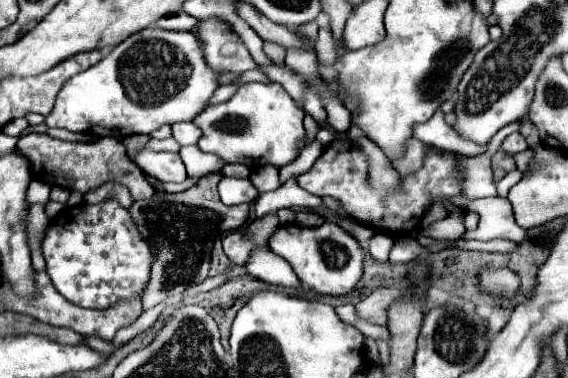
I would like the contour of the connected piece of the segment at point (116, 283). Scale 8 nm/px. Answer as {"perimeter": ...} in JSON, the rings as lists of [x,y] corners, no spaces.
{"perimeter":[[[116,200],[64,210],[50,224],[42,248],[56,290],[82,308],[110,308],[122,298],[142,294],[150,280],[150,246],[140,238],[130,212]]]}

